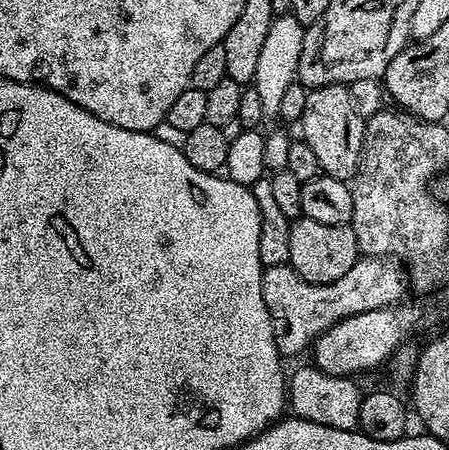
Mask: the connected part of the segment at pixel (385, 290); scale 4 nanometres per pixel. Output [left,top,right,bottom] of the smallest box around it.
[263,258,404,357]

